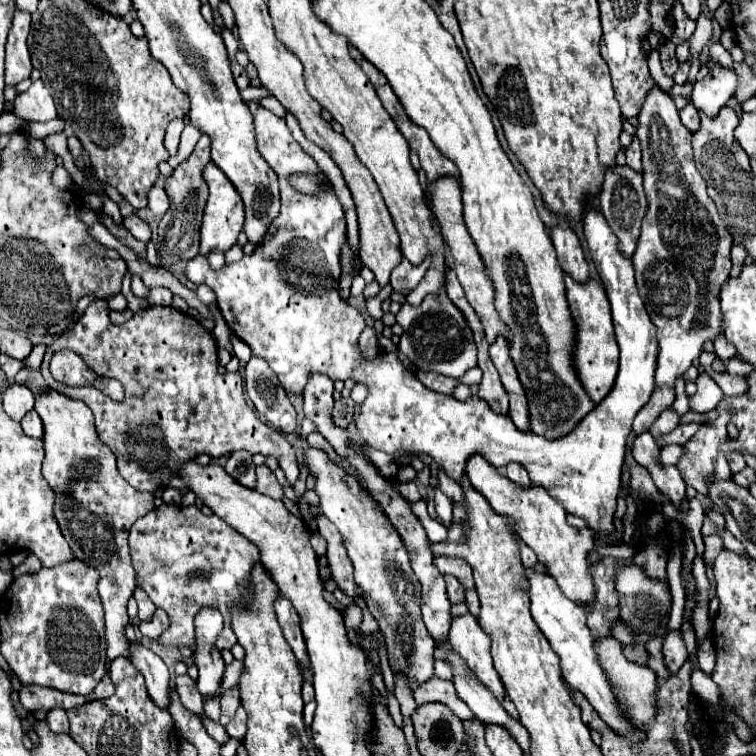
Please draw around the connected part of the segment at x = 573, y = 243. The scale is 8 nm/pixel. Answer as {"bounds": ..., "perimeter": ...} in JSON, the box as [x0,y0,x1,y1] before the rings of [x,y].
{"bounds":[551,221,589,283],"perimeter":[[[561,221],[553,231],[551,231],[553,247],[557,251],[557,261],[563,269],[563,273],[571,275],[573,281],[585,283],[589,279],[589,265],[583,259],[583,251],[579,245],[577,235],[569,227],[567,221]]]}

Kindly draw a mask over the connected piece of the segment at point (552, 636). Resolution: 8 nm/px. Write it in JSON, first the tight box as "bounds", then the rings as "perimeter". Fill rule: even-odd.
{"bounds":[525,569,645,743],"perimeter":[[[525,569],[527,581],[529,581],[529,593],[531,593],[531,615],[533,621],[537,623],[537,627],[543,631],[543,635],[547,637],[547,641],[551,643],[553,651],[559,655],[561,659],[561,669],[563,669],[563,679],[577,691],[581,691],[587,701],[595,707],[595,711],[599,713],[599,717],[603,721],[607,721],[607,725],[611,725],[611,729],[615,729],[621,737],[629,739],[631,743],[639,743],[645,739],[645,735],[637,729],[633,729],[627,719],[623,717],[623,713],[619,711],[619,705],[613,697],[611,685],[597,661],[597,655],[593,651],[593,635],[587,629],[587,619],[585,619],[585,609],[575,605],[571,599],[567,599],[563,595],[563,591],[559,589],[557,581],[551,575],[543,575],[543,573],[535,573],[533,569]]]}

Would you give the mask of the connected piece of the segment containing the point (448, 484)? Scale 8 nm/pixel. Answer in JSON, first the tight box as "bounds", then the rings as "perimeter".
{"bounds":[439,467,463,503],"perimeter":[[[439,467],[439,489],[441,489],[449,499],[453,499],[453,501],[457,501],[457,503],[463,501],[463,491],[461,491],[461,487],[457,485],[457,481],[453,481],[451,477],[447,477],[441,467]]]}

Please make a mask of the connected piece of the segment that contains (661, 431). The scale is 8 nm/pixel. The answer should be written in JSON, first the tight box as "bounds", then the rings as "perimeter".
{"bounds":[650,409,679,435],"perimeter":[[[667,409],[653,422],[650,433],[652,435],[665,435],[673,431],[677,427],[677,423],[679,423],[679,415],[675,415],[673,409]]]}

